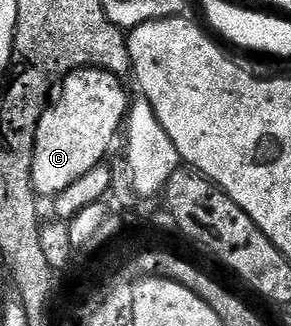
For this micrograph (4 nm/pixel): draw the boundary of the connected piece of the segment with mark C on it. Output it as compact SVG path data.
M85 67L61 79L57 100L46 106L35 133L33 187L38 196L57 196L104 160L101 158L108 153L113 138L118 138L129 113L131 99L125 96L121 83L118 76L97 67Z

